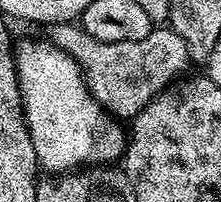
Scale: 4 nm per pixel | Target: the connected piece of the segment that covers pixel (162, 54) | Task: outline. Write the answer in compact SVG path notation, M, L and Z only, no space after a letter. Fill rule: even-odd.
M75 23L52 25L49 33L51 44L66 51L79 64L83 80L95 96L95 102L116 119L134 119L153 98L172 83L178 82L184 76L182 73L186 71L187 65L192 64L185 39L181 39L181 35L177 35L170 27L152 28L145 39L125 43L98 41Z

